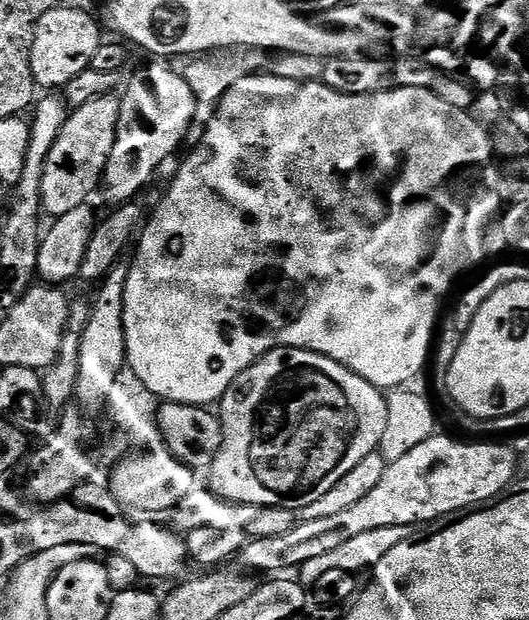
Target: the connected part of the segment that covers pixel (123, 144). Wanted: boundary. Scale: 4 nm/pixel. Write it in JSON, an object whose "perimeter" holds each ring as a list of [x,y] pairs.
{"perimeter":[[[153,60],[134,78],[130,77],[120,95],[119,124],[115,132],[115,144],[107,160],[103,179],[103,194],[110,207],[124,206],[138,196],[137,193],[157,178],[157,170],[167,160],[167,156],[180,151],[181,141],[193,126],[199,103],[191,88],[187,88],[184,73],[172,70],[172,65],[161,60]]]}

